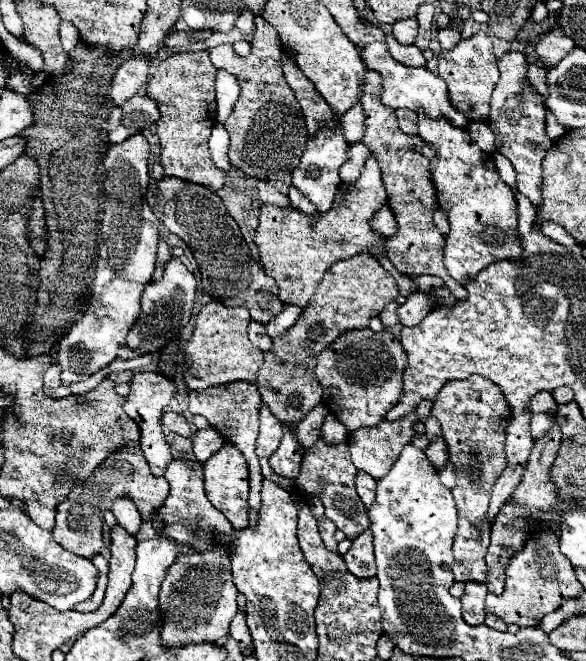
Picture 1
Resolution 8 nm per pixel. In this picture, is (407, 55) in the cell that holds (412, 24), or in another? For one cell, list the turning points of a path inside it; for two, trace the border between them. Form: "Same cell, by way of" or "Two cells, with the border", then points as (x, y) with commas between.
Two cells, with the border (392, 35), (398, 40), (398, 43), (400, 43), (400, 45), (409, 46), (414, 44)

